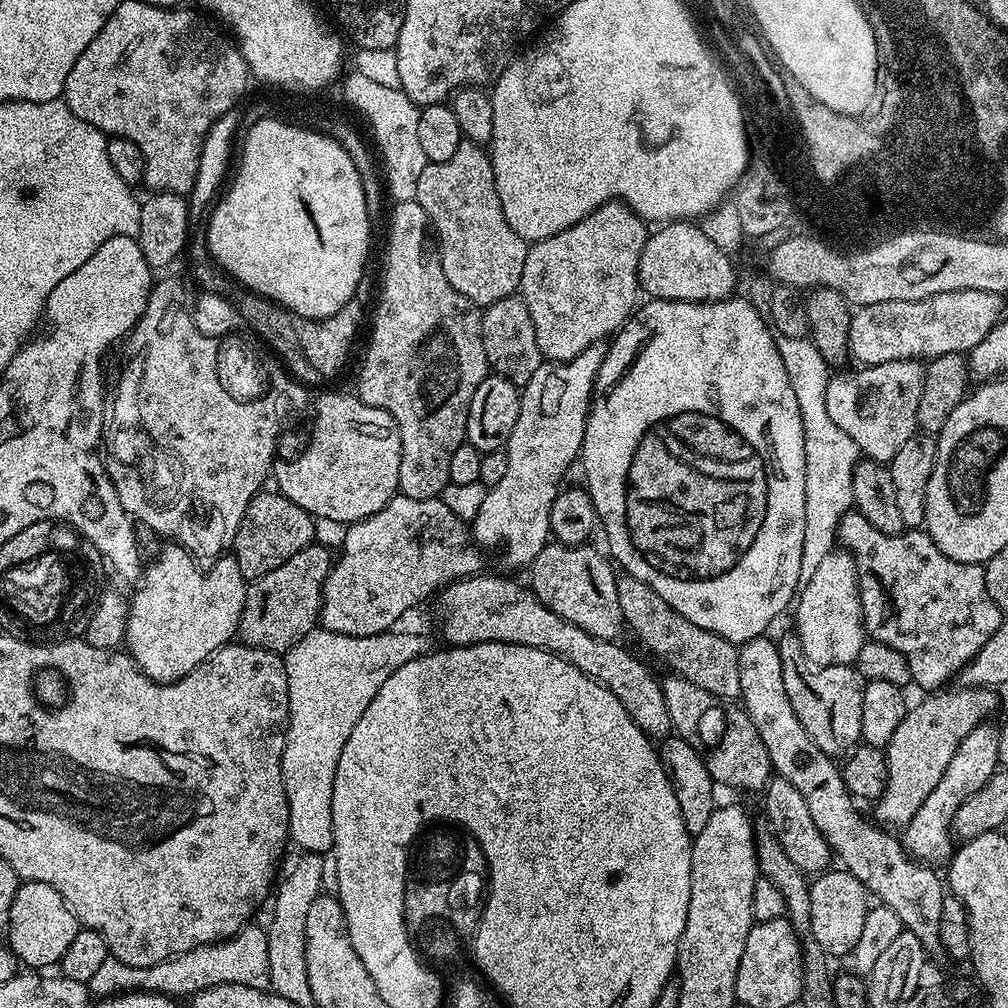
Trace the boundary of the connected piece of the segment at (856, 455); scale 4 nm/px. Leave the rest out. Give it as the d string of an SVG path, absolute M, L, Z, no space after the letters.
M776 332L775 338L782 366L786 366L786 378L790 378L794 398L798 398L806 446L806 534L802 534L802 570L798 570L796 587L799 593L806 590L822 558L834 550L838 522L853 507L854 470L862 453L854 438L850 438L850 434L830 418L830 410L826 410L830 366L822 358L818 346L814 346L811 339L786 338L781 332Z

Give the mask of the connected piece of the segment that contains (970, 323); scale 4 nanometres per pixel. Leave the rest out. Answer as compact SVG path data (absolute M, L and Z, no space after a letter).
M962 290L932 295L930 299L861 305L852 315L849 353L865 367L898 360L931 360L948 353L966 354L1003 319L1004 300L998 292Z

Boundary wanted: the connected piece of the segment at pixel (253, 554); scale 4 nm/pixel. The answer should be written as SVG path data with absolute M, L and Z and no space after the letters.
M261 490L246 506L246 514L232 540L231 551L238 562L238 570L242 570L245 581L257 580L262 574L270 574L270 570L278 570L294 554L304 551L317 539L317 521L302 506L290 502L290 498L281 496L279 491Z

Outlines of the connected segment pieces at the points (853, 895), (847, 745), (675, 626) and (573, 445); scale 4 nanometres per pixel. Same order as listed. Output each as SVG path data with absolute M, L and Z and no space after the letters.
M825 870L815 877L810 884L810 938L821 947L829 958L835 956L851 957L854 946L858 946L858 938L862 938L862 926L866 926L866 914L870 907L870 893L867 888L854 878L854 874L847 870L832 872Z
M795 634L779 637L778 643L780 645L780 656L784 659L782 662L782 682L786 682L786 695L790 698L790 706L794 706L794 714L798 714L798 722L802 722L802 730L806 730L806 734L810 734L814 746L818 746L818 750L822 750L827 756L833 758L847 757L848 753L861 743L861 677L847 664L809 666L807 663L801 662L804 660L804 651L800 645L800 639Z
M629 574L617 579L618 604L622 606L622 614L627 627L633 628L645 646L660 660L669 664L671 671L682 680L694 682L694 686L702 686L710 696L725 702L740 700L740 675L738 674L738 658L740 649L726 638L714 634L710 630L702 630L702 626L694 626L690 618L682 618L678 610L674 610L654 594L646 582Z
M599 343L582 350L578 358L542 362L538 370L534 370L534 378L530 378L530 382L523 385L518 422L514 422L514 434L510 434L506 445L506 478L502 478L502 482L485 491L482 510L478 510L476 517L470 521L473 541L481 549L504 548L505 562L516 568L522 567L523 564L524 567L531 565L532 559L549 543L552 503L564 471L575 460L577 463L580 456L580 447L584 444L584 425L592 403L592 394L596 390L596 375L604 361L605 351L605 345Z

